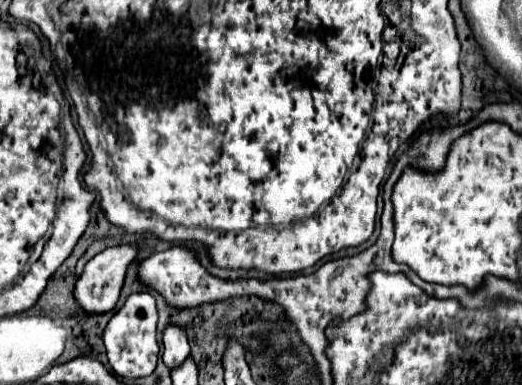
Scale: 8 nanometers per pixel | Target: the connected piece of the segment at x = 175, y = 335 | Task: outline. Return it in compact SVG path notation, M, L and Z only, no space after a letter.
M166 324L164 332L162 332L162 344L164 344L164 354L162 360L168 368L178 366L180 362L184 362L184 358L190 354L190 346L188 346L188 338L182 326L178 324Z

